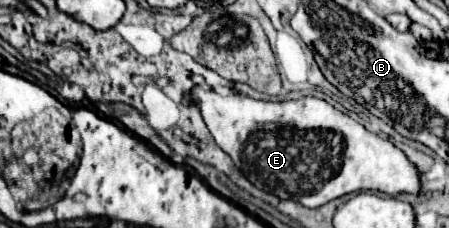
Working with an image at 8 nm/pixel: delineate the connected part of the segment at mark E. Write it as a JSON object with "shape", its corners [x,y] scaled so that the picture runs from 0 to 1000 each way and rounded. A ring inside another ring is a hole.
{"shape":[[[428,382],[423,434],[441,461],[454,539],[463,548],[477,618],[494,662],[503,662],[539,768],[575,829],[606,846],[624,873],[650,873],[677,908],[713,908],[748,864],[788,838],[851,838],[860,855],[922,846],[940,829],[940,759],[886,654],[869,610],[824,583],[780,504],[753,487],[722,434],[668,425],[650,443],[584,443],[552,417],[486,417],[477,399],[454,399],[450,382]]]}

